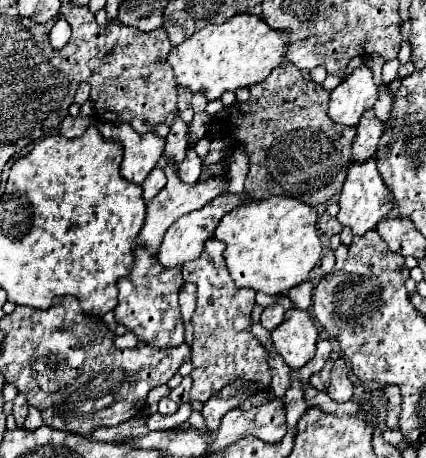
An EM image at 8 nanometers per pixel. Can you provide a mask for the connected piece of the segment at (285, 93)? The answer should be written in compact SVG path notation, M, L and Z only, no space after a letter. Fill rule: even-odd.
M284 60L272 74L250 88L248 102L236 102L230 114L224 118L224 134L236 140L250 154L250 174L246 176L246 192L252 194L254 200L266 200L270 196L288 196L296 198L308 206L328 204L340 190L350 166L350 152L356 128L340 126L328 118L328 92L314 84L308 72L302 72L292 62Z

